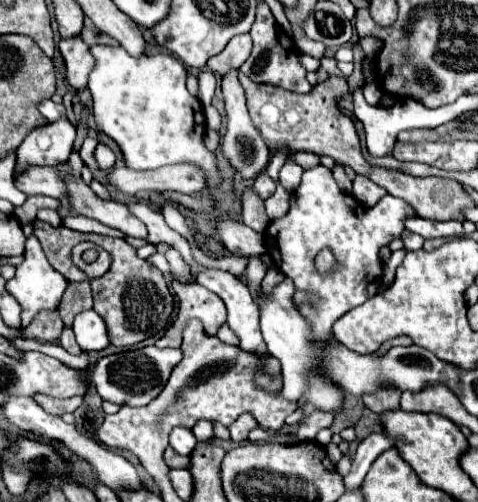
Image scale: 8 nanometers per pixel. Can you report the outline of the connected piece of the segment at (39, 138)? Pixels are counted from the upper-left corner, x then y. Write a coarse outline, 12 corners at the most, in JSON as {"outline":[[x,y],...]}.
{"outline":[[63,117],[33,129],[17,165],[55,165],[73,151]]}

